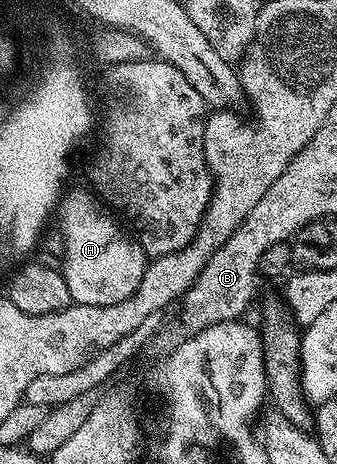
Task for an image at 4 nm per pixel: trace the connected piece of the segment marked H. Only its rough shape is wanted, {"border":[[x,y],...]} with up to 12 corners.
{"border":[[88,191],[60,201],[70,301],[131,298],[145,252]]}

